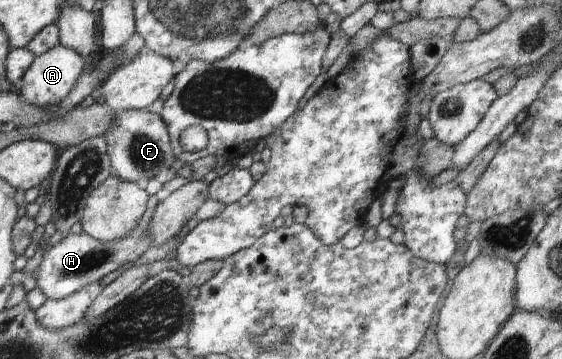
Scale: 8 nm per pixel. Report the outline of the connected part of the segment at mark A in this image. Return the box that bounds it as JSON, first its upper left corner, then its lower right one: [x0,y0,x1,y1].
[19,44,85,108]

